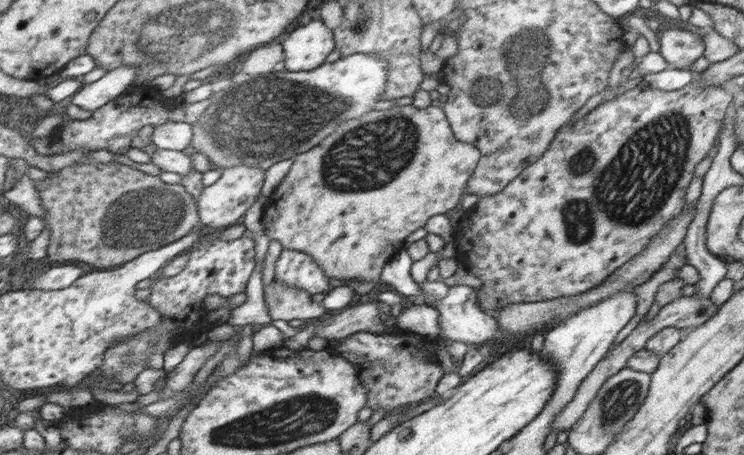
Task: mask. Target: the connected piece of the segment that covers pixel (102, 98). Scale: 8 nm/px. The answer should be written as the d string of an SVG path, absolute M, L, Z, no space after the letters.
M134 66L110 70L100 79L80 88L71 102L93 113L137 84L138 72L138 67Z

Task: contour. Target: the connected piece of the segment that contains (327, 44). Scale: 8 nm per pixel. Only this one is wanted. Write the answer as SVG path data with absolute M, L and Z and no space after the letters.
M320 18L301 28L296 26L285 39L286 69L295 72L318 69L334 50L335 36Z

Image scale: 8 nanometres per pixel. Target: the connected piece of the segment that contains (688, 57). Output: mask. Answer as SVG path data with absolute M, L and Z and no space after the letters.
M674 26L669 30L664 30L658 37L659 42L659 55L663 57L663 60L667 63L667 68L669 69L685 69L689 64L692 64L693 61L697 60L699 57L703 56L703 39L702 34L705 30L699 35L691 33L690 31L685 31L682 29L676 29Z

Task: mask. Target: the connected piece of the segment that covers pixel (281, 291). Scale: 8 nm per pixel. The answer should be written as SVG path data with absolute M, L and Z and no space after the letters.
M276 279L265 288L268 311L272 320L309 320L318 321L326 317L329 312L321 303L313 303L311 293L298 288L277 282Z

